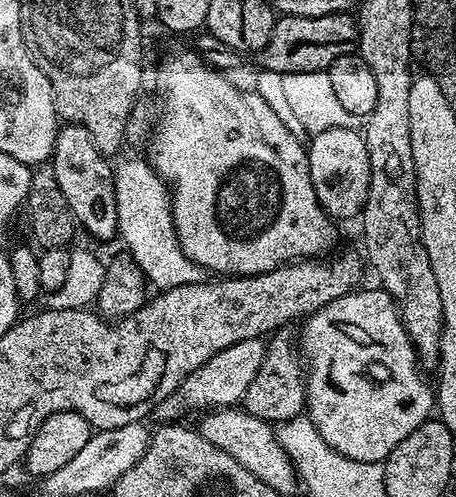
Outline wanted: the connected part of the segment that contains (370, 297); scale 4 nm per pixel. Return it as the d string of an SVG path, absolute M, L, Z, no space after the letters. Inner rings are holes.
M357 288L311 311L303 322L304 331L300 334L300 342L298 338L298 346L302 354L304 349L306 359L307 417L318 428L322 440L336 453L355 462L383 463L389 452L402 444L414 428L429 421L431 414L428 413L434 410L433 387L424 383L425 375L417 363L416 349L408 338L391 294L383 288Z

